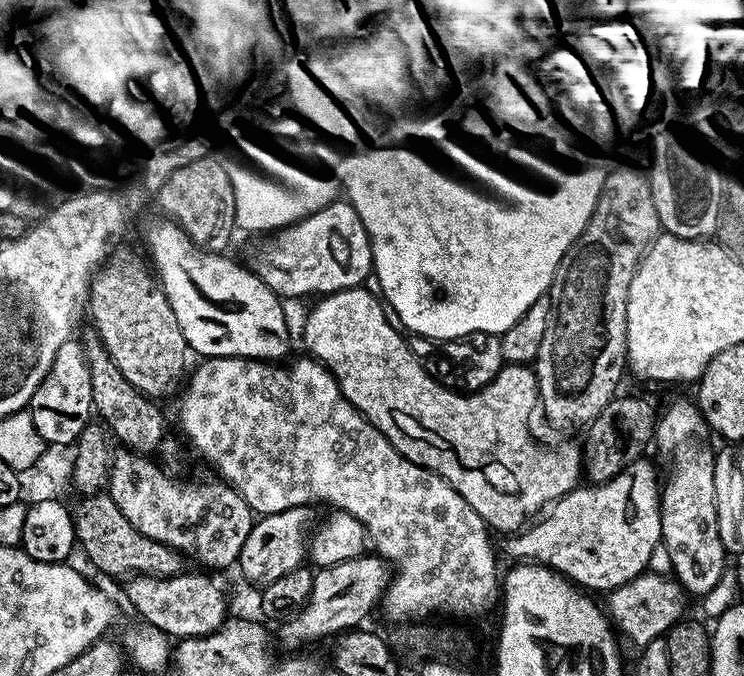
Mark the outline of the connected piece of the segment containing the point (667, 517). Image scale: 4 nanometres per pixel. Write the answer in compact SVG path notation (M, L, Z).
M691 399L676 400L668 409L659 413L656 422L655 447L660 447L662 455L668 459L668 477L662 480L660 494L660 534L663 551L668 551L668 560L672 563L671 575L680 581L685 593L702 598L722 578L726 567L726 553L722 546L722 534L718 534L718 510L716 509L716 491L714 490L714 448L704 441L710 429L704 423L700 408Z

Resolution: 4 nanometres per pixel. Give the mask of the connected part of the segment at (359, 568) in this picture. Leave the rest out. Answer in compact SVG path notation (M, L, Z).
M361 554L346 562L338 562L329 568L321 568L314 575L314 590L306 602L306 606L294 618L283 621L279 625L280 640L288 650L300 650L303 644L312 644L315 640L335 638L349 630L356 630L372 612L372 607L379 605L384 598L384 592L390 583L390 568L385 561L375 554Z

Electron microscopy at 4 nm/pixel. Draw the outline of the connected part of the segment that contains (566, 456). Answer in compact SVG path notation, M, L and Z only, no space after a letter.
M361 286L321 295L304 324L304 344L308 347L307 355L320 361L338 382L344 398L407 460L437 472L447 484L458 490L458 494L462 494L462 498L466 498L466 502L470 502L489 529L496 531L497 528L503 534L521 531L530 518L543 513L552 501L560 500L578 487L582 480L581 445L539 448L528 433L528 419L532 411L537 411L540 399L536 374L529 365L504 364L484 388L467 394L453 391L427 372L421 357L412 352L411 343L400 337L401 329L390 319L381 297L371 296L366 289Z

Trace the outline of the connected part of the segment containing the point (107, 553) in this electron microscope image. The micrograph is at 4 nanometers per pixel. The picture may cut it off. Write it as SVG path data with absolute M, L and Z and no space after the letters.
M92 494L85 504L74 508L74 523L76 525L77 545L88 555L88 560L100 572L108 576L153 576L156 579L166 579L179 576L185 571L185 557L175 552L162 542L154 542L154 538L146 538L130 522L126 522L126 514L118 510L111 496L107 494Z

